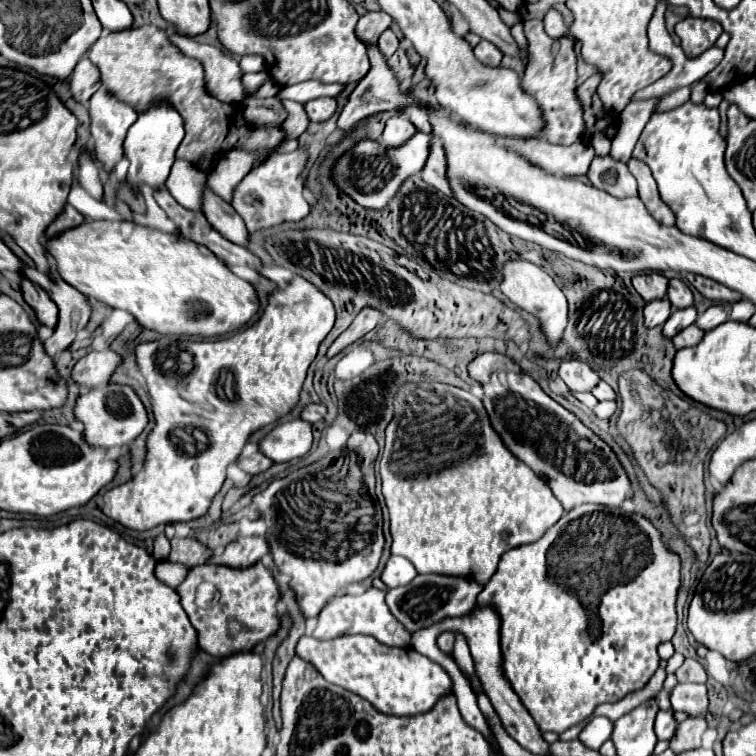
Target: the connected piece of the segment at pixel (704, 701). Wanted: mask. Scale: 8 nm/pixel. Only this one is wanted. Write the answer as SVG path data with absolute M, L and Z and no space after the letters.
M678 683L670 695L674 711L682 711L688 717L706 715L708 709L708 691L704 683Z

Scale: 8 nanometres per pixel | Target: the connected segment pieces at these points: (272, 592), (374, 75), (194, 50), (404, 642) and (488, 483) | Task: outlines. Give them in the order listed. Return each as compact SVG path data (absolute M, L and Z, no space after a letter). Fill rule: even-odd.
M208 563L198 565L190 569L190 573L180 583L180 587L176 587L176 591L180 595L180 603L184 611L190 617L190 623L198 633L198 645L214 657L228 657L244 649L250 651L256 643L270 637L278 629L278 619L274 615L276 615L276 601L280 599L280 593L278 593L278 585L272 573L262 563L254 563L246 569L208 565ZM202 581L214 583L222 595L220 601L210 609L200 609L194 603L196 587ZM236 623L242 623L242 627Z
M370 47L368 49L368 57L370 57L370 63L372 63L372 69L368 71L368 75L358 83L358 87L352 91L346 107L342 109L340 117L338 117L338 131L340 133L346 133L356 121L368 117L368 115L376 115L376 113L382 113L382 111L398 111L402 113L406 107L424 107L424 101L414 97L412 93L408 93L400 83L398 79L392 75L392 71L386 67L386 59L380 55L378 47Z
M170 35L170 41L188 57L194 57L202 61L206 71L206 89L210 95L214 95L220 101L226 103L240 103L244 97L244 89L240 83L242 71L238 67L238 61L224 53L222 49L214 45L202 45L196 43L190 37L184 35Z
M370 587L366 589L366 593L362 595L338 595L332 597L324 609L318 615L318 625L314 629L314 637L316 639L334 639L340 635L372 635L376 637L380 643L390 645L390 647L408 647L410 645L410 633L404 631L404 625L400 625L400 621L388 611L388 605L384 601L386 591Z
M408 383L404 385L396 397L394 397L394 419L386 427L386 445L380 459L380 477L382 477L382 495L386 499L388 511L390 511L390 533L392 533L392 555L402 555L410 563L414 563L418 573L436 573L436 575L476 575L476 581L486 585L488 579L494 575L496 565L508 549L534 543L538 541L548 527L552 527L564 513L560 501L552 495L548 485L542 477L532 473L528 467L520 465L520 461L508 453L500 437L490 427L488 415L484 407L478 407L478 397L474 397L470 391L462 391L452 385L444 383Z

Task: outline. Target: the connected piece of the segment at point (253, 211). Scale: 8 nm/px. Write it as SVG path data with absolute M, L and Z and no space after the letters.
M296 149L292 153L274 153L260 167L250 171L234 189L232 207L244 219L250 233L258 233L262 229L270 229L274 225L286 221L302 221L310 213L310 203L304 197L304 185L300 181L302 171L308 163L308 153L304 149Z

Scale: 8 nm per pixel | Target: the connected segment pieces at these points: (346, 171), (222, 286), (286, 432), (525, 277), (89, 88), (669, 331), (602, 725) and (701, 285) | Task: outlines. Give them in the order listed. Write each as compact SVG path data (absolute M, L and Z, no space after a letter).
M420 131L398 149L386 149L380 141L360 141L350 153L338 159L336 169L334 169L336 183L358 205L368 207L368 209L382 209L396 195L404 179L424 169L424 163L428 161L430 141L432 141L432 135L430 133L426 135Z
M84 221L82 225L54 237L46 249L54 255L58 275L66 283L90 299L98 299L114 309L128 311L142 327L162 335L226 335L246 325L260 309L260 299L254 285L234 275L228 265L208 247L132 221Z
M292 419L276 425L258 445L274 463L286 463L304 457L312 447L312 425L304 419Z
M512 259L504 265L504 281L502 281L500 289L516 307L524 309L526 313L534 315L540 321L540 329L552 347L560 345L566 323L568 323L568 301L566 301L562 289L554 283L554 279L544 269L540 269L538 265L534 265L530 261Z
M84 55L84 59L80 59L80 63L74 67L74 73L70 75L70 93L76 101L88 103L98 85L100 85L100 71Z
M686 307L686 309L674 311L674 313L668 317L668 321L664 323L662 335L670 339L670 337L674 337L678 331L690 327L694 321L696 321L696 307Z
M594 717L580 733L580 741L590 749L600 749L600 745L612 735L612 721L606 717Z
M690 273L690 275L686 275L686 279L688 279L688 283L694 285L704 297L708 297L708 299L712 299L712 301L720 301L720 303L736 303L736 301L744 299L738 291L732 291L732 289L728 289L728 287L724 287L724 285L712 281L712 279L708 279L708 277Z

